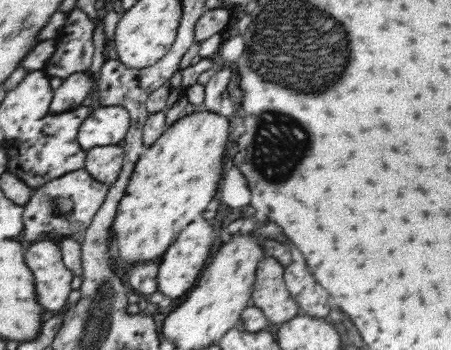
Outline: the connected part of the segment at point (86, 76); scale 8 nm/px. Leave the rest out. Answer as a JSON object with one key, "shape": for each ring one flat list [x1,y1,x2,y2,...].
{"shape":[[87,70,73,73,63,79,59,88,53,92,49,113,62,113,83,104,84,98,89,96,91,88,95,86,96,78,97,74,93,77,91,72]]}

